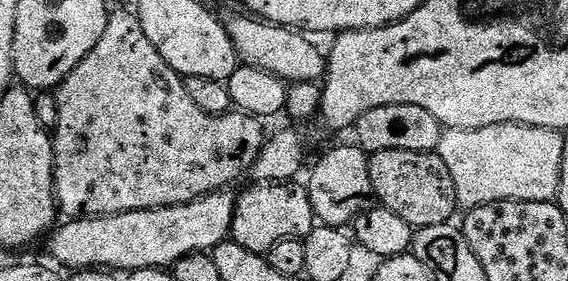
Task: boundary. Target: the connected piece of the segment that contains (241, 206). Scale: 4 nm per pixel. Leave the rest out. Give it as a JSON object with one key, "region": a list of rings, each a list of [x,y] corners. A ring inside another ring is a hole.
{"region":[[[254,183],[237,198],[230,237],[253,253],[267,254],[276,243],[293,237],[304,239],[316,227],[314,208],[305,184]]]}

